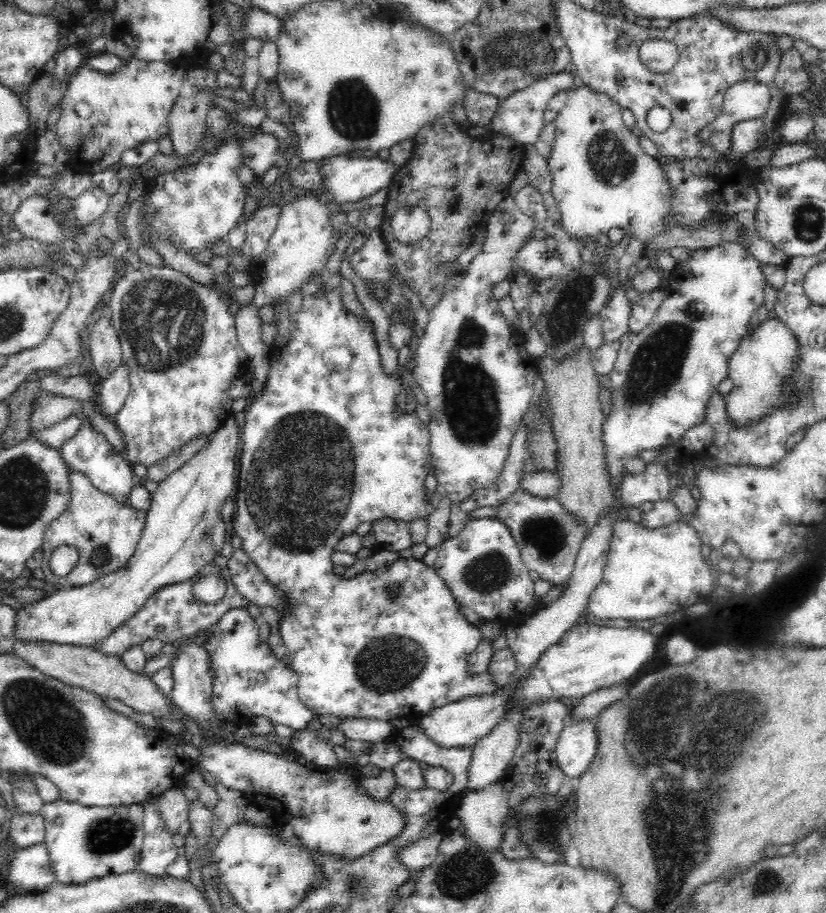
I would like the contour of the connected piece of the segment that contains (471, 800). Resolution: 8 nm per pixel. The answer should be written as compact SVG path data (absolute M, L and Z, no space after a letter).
M505 781L488 786L480 792L466 791L463 798L457 804L454 816L458 817L465 828L465 836L478 846L480 851L501 852L501 842L507 831L507 819L509 818L508 796L509 786Z

